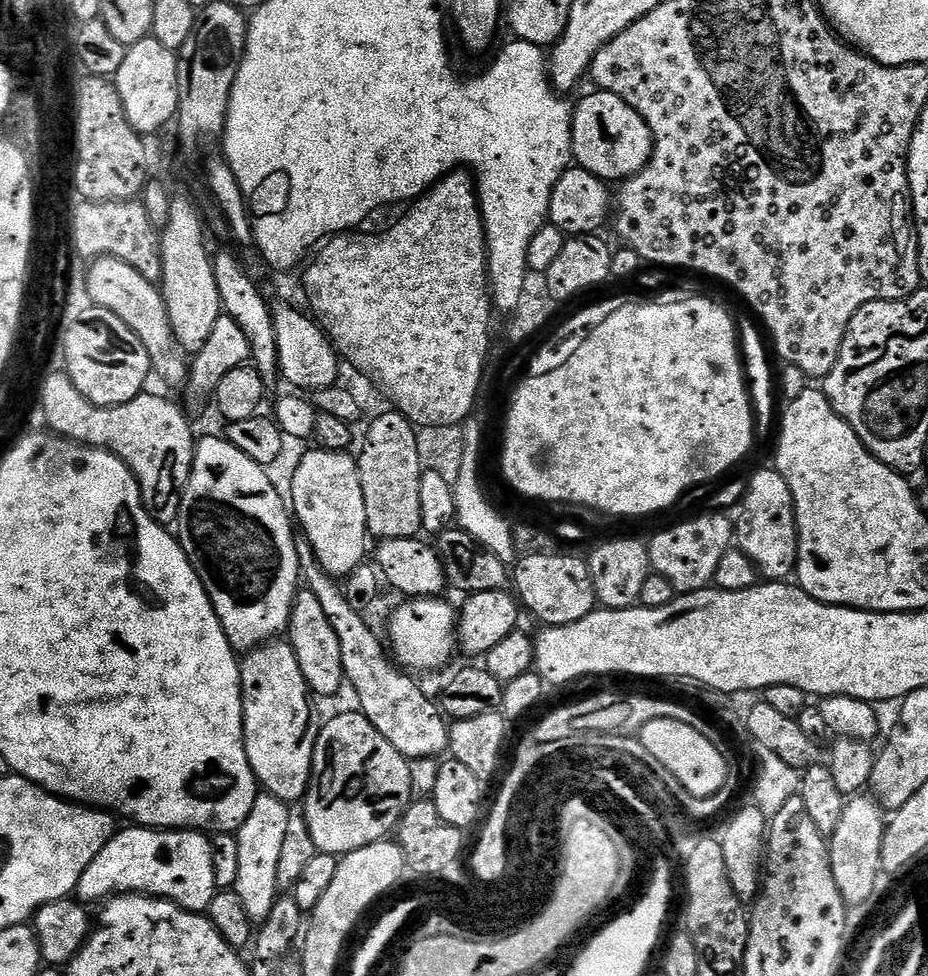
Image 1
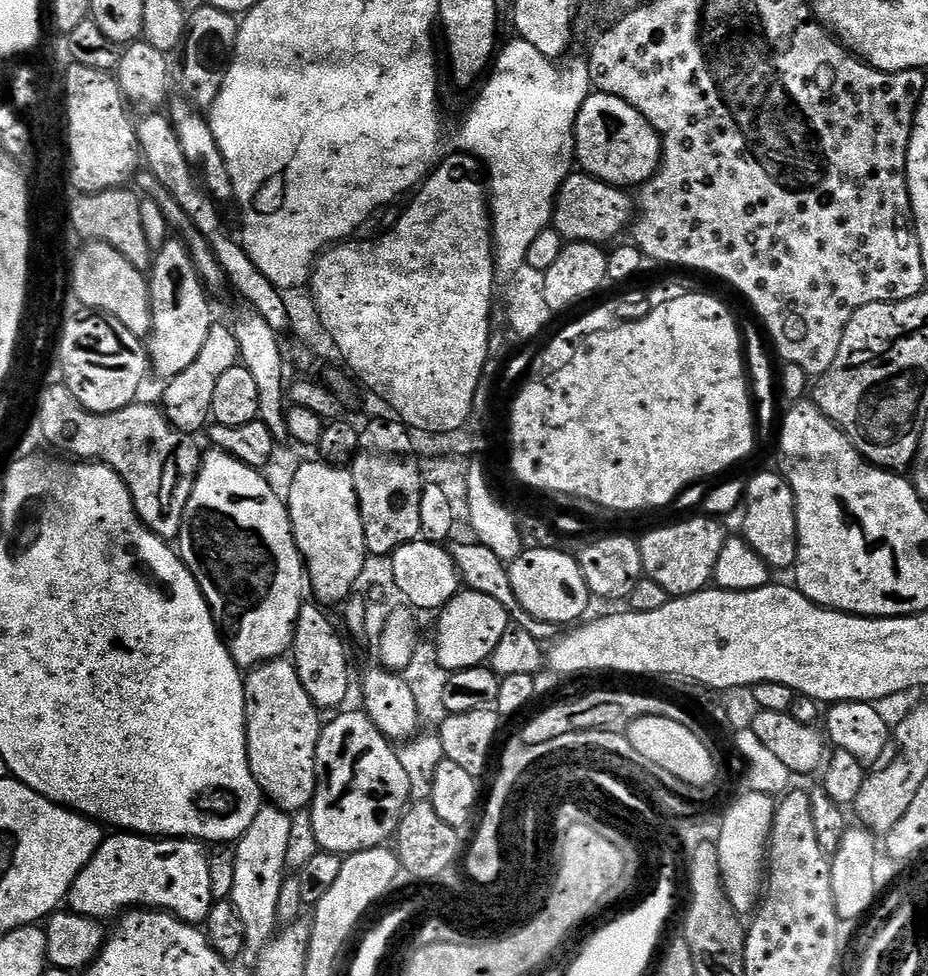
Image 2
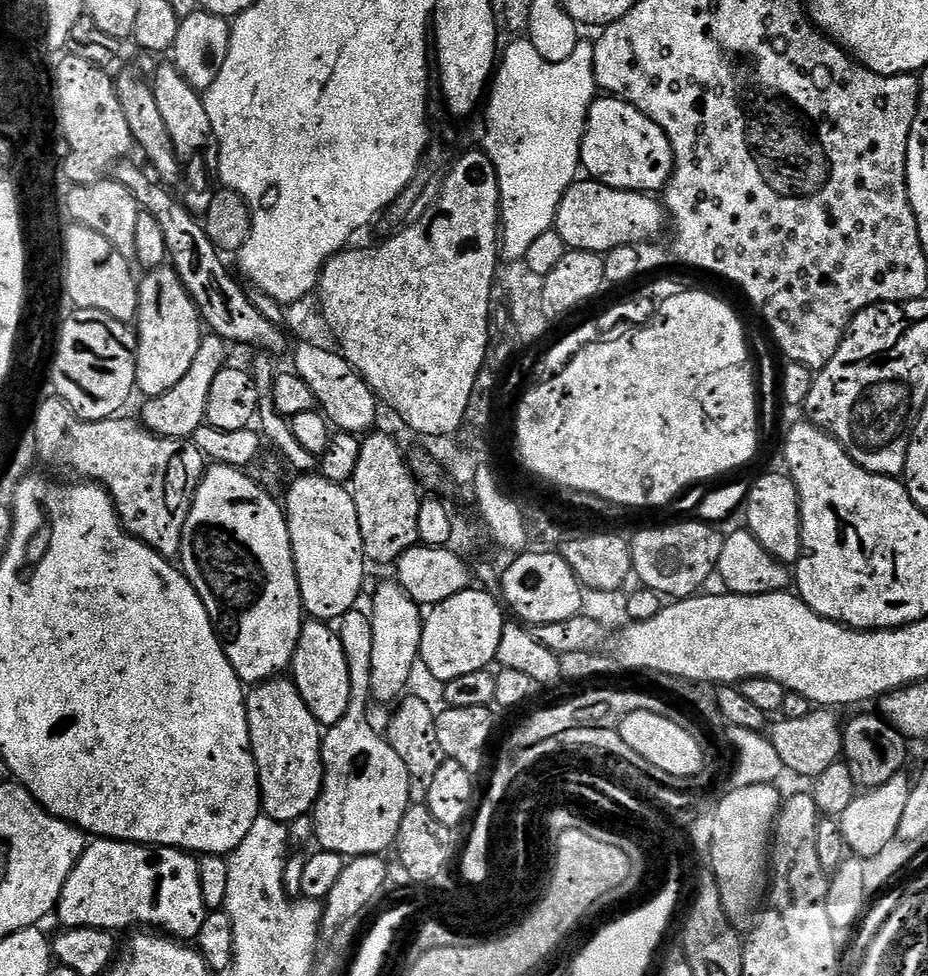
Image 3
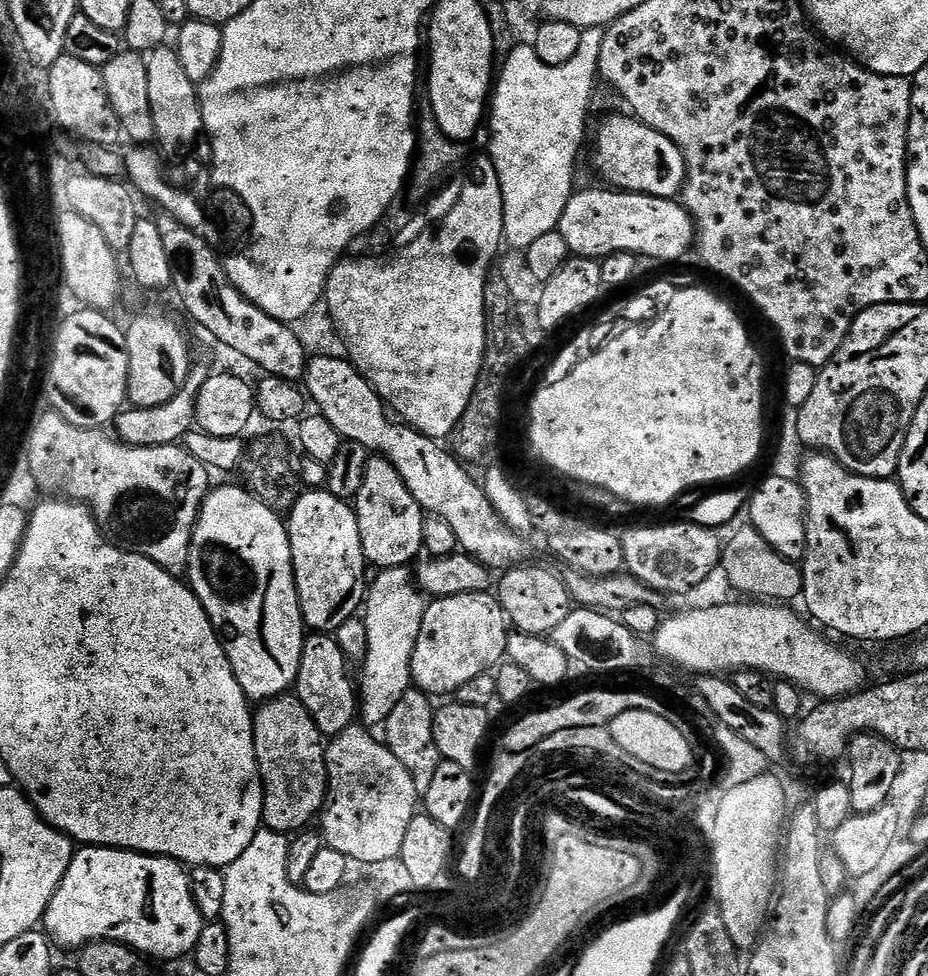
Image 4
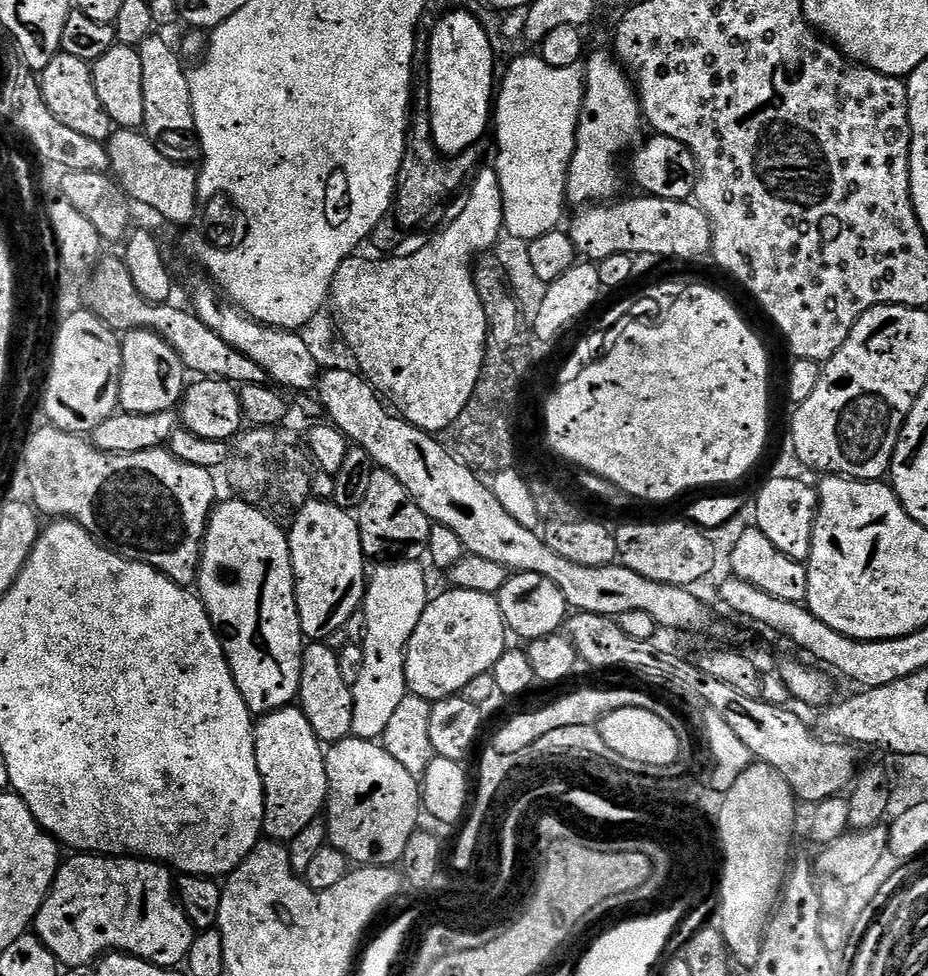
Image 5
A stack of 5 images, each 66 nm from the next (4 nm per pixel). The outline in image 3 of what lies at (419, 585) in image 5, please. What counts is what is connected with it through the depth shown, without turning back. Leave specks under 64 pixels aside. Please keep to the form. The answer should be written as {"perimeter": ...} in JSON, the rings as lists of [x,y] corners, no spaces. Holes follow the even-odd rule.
{"perimeter":[[[399,582],[384,584],[372,596],[370,615],[373,624],[372,693],[378,701],[395,701],[408,687],[410,670],[420,658],[420,643],[424,629],[421,605],[414,603]]]}

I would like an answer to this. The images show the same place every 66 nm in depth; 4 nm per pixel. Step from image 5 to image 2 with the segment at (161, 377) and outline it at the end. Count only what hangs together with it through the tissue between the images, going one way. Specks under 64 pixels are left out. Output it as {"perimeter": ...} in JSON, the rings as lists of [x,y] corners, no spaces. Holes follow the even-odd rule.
{"perimeter":[[[169,238],[169,240],[158,249],[155,249],[150,271],[146,276],[148,282],[148,305],[152,311],[152,330],[146,340],[150,368],[163,378],[171,378],[182,374],[186,366],[190,366],[202,346],[205,345],[206,336],[210,334],[214,317],[212,317],[212,304],[208,301],[209,289],[205,288],[200,275],[196,273],[194,262],[188,253],[188,247],[184,245],[183,239]]]}

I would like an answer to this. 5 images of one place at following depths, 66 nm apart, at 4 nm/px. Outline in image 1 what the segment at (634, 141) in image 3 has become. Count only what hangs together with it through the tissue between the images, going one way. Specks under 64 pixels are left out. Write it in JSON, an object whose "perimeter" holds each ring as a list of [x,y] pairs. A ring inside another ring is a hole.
{"perimeter":[[[609,92],[592,93],[572,113],[572,154],[575,163],[605,182],[623,182],[638,174],[652,157],[650,126],[622,98]]]}

